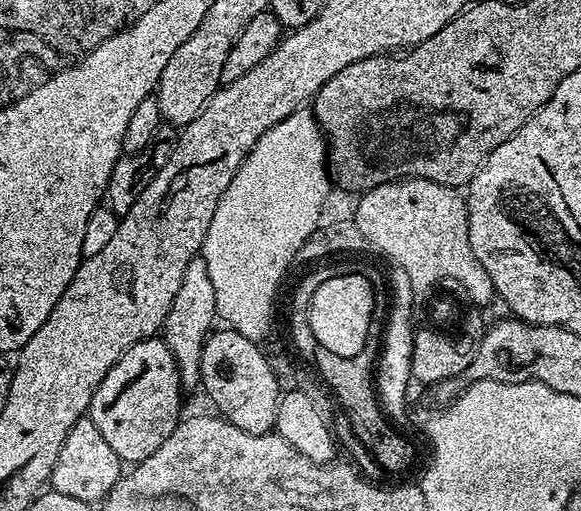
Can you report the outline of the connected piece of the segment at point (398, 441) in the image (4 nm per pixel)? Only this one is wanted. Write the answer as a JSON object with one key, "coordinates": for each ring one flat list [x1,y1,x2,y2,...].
{"coordinates":[[371,319,371,325,367,329,367,341,363,341,363,349,359,349,355,357,331,355,327,349,318,347,315,370,320,382,331,392,336,406,350,419,355,437,362,443,363,449,378,468,382,472,405,471,413,463,413,447,408,439,410,436,397,431,386,419,381,411,374,387,374,367,377,366,378,350,381,344,382,336,377,333,377,319]]}

